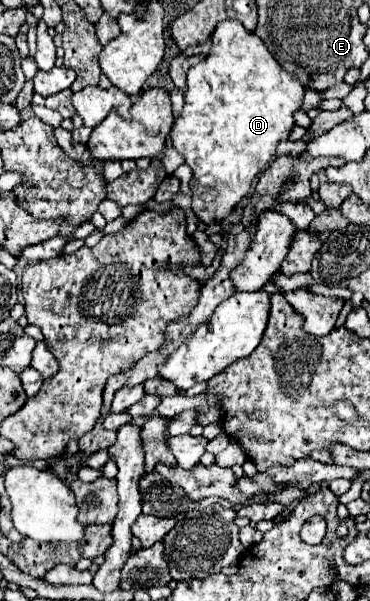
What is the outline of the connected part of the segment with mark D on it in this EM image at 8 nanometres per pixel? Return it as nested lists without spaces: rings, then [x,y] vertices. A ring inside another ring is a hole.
[[[223,20],[215,28],[211,40],[213,46],[209,54],[187,72],[185,106],[179,118],[173,122],[169,134],[173,148],[185,156],[185,162],[193,170],[193,178],[189,182],[193,192],[193,212],[205,224],[225,220],[233,206],[247,196],[253,178],[261,174],[275,158],[277,144],[289,138],[289,132],[295,124],[293,112],[299,110],[305,90],[301,82],[283,70],[269,54],[267,46],[253,32],[245,30],[239,20]]]

